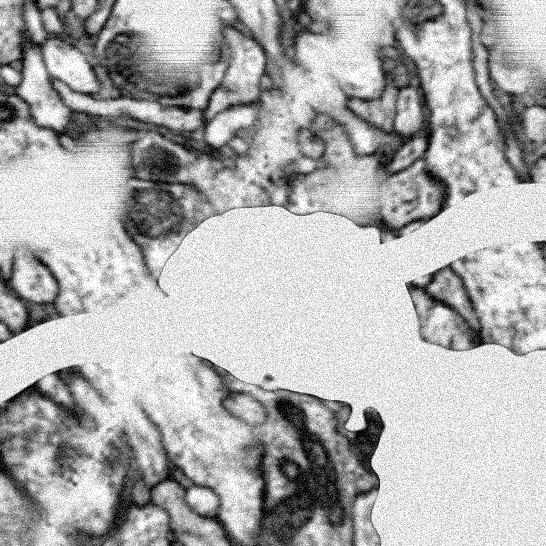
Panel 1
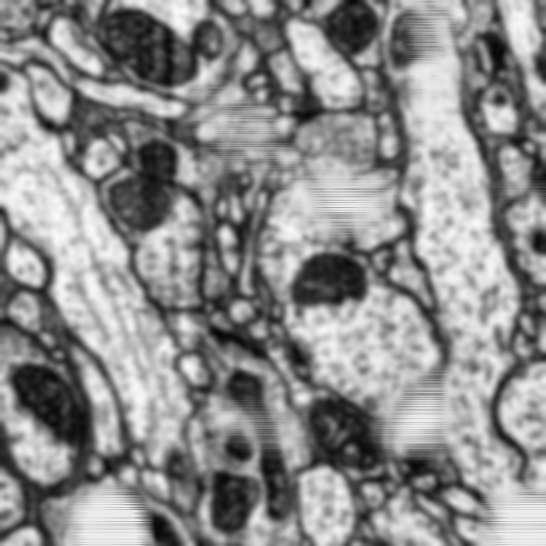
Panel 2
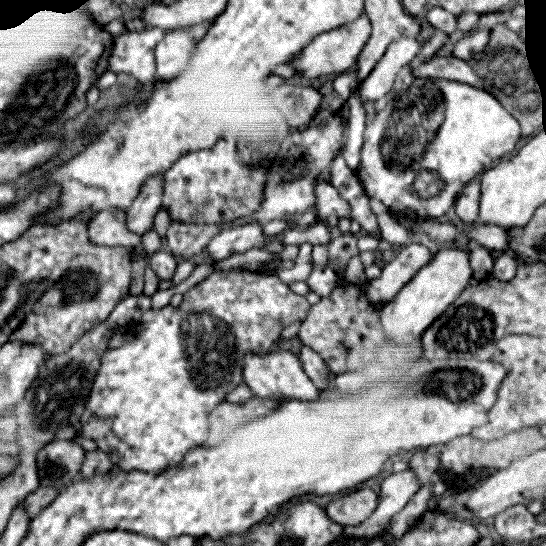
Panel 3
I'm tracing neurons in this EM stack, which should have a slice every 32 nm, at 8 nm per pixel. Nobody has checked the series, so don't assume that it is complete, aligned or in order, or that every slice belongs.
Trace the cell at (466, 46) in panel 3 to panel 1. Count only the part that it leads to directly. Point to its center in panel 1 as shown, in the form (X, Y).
(84, 5)

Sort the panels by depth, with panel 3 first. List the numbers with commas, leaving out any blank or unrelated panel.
3, 2, 1

